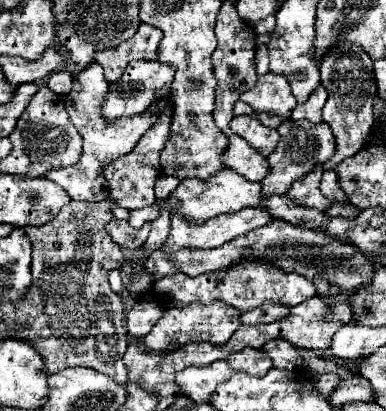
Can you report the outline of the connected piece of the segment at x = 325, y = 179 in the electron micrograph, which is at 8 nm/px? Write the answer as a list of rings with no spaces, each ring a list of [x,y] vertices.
[[[326,170],[324,176],[322,176],[322,184],[320,184],[320,190],[324,192],[324,196],[332,202],[344,202],[348,204],[348,196],[344,194],[342,186],[340,186],[340,180],[338,180],[338,174],[334,170]]]

